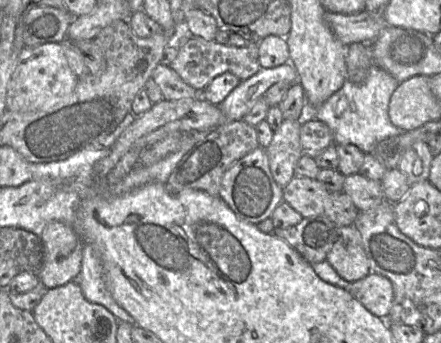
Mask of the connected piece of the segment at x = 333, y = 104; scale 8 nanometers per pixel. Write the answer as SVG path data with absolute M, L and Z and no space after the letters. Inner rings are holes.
M373 65L363 82L355 83L347 78L339 90L306 117L314 117L327 124L336 145L354 144L364 153L371 154L382 140L405 132L392 124L388 114L390 98L398 85L391 74Z

